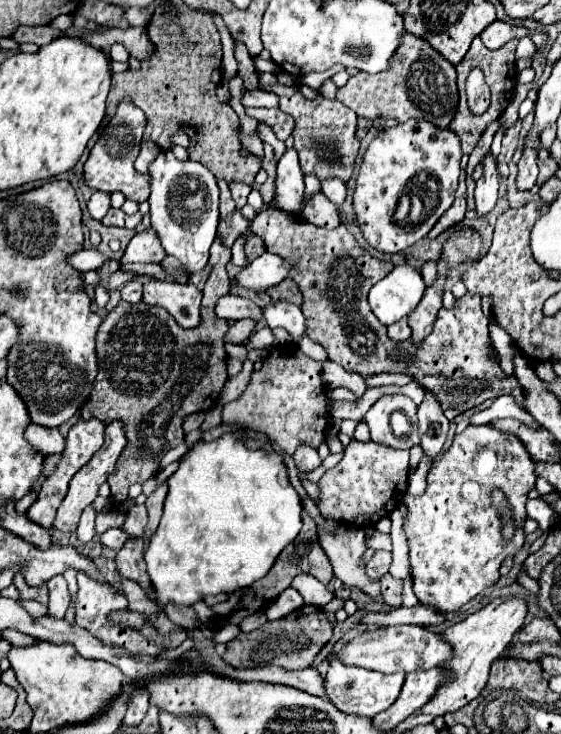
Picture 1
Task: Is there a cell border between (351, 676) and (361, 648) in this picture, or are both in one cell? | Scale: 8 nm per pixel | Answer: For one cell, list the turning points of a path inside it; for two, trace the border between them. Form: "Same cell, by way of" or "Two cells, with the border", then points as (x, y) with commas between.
Two cells, with the border (330, 663), (338, 660), (341, 661), (341, 664), (347, 666), (361, 667), (380, 673), (404, 672), (407, 674)

